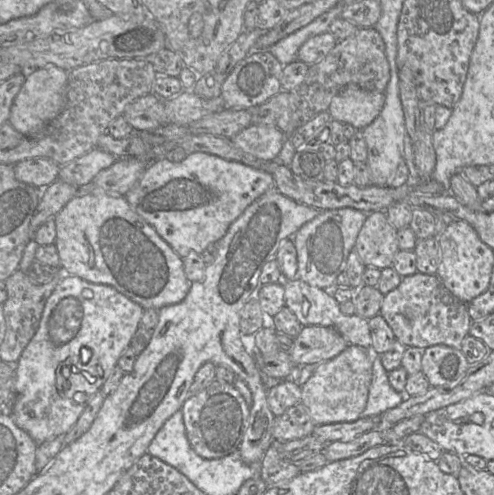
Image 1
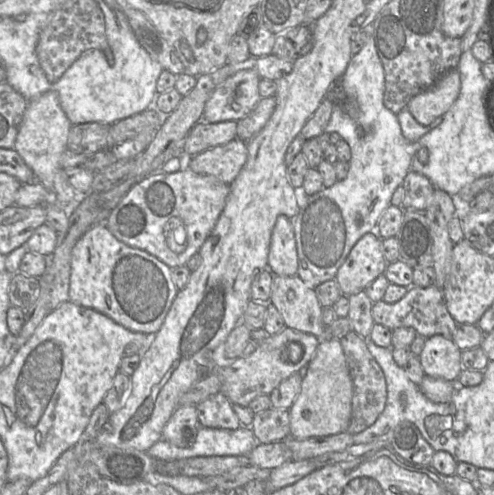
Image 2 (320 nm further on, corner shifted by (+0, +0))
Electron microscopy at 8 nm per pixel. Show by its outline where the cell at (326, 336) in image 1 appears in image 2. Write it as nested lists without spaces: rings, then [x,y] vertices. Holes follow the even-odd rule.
[[[286,327],[280,333],[268,336],[250,356],[239,357],[231,365],[217,369],[221,380],[220,393],[232,404],[247,407],[253,399],[270,395],[283,380],[307,366],[319,344],[320,339],[316,336]]]

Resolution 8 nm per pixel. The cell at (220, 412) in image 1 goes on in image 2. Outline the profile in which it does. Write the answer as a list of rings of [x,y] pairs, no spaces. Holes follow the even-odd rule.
[[[217,393],[196,405],[199,423],[209,428],[238,429],[240,420],[231,401]]]

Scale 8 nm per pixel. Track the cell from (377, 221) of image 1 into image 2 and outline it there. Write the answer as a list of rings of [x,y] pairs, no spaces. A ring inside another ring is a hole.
[[[378,224],[375,229],[365,234],[352,248],[345,262],[336,274],[336,281],[345,296],[364,291],[377,277],[385,273],[387,261],[382,253],[382,238],[378,236]]]

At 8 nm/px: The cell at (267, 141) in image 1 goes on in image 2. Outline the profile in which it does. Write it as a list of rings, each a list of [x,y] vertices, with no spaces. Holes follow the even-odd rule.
[[[236,138],[192,156],[189,168],[230,185],[244,167],[247,156],[247,142]]]

